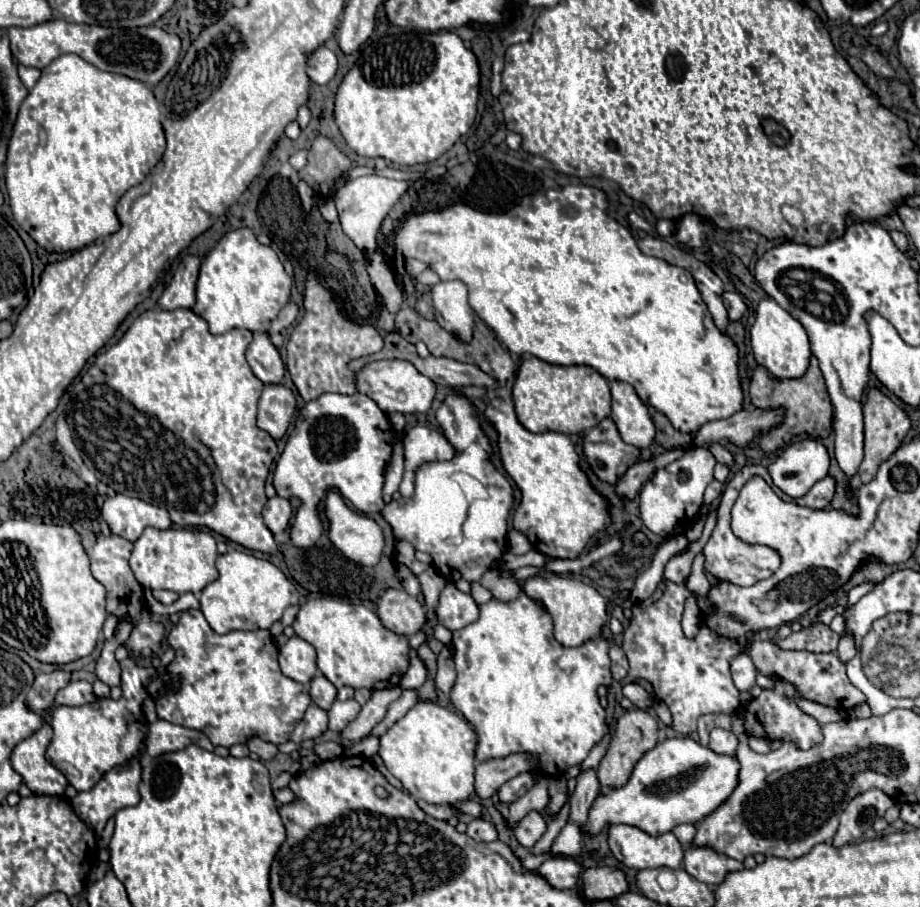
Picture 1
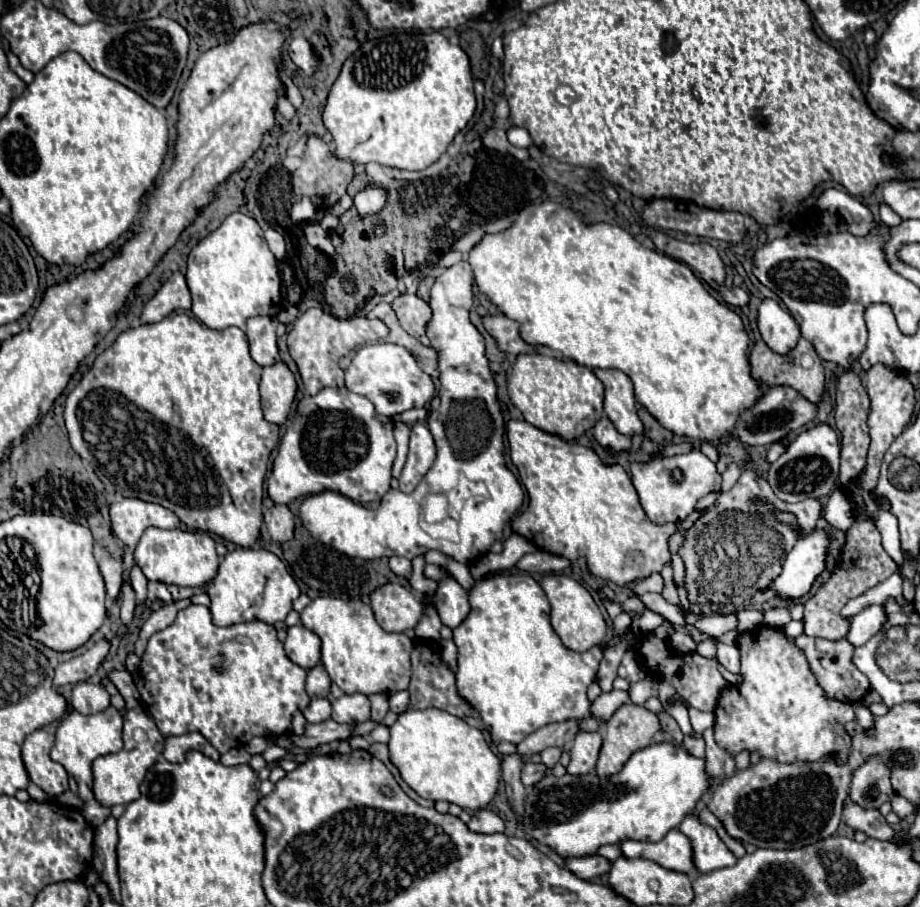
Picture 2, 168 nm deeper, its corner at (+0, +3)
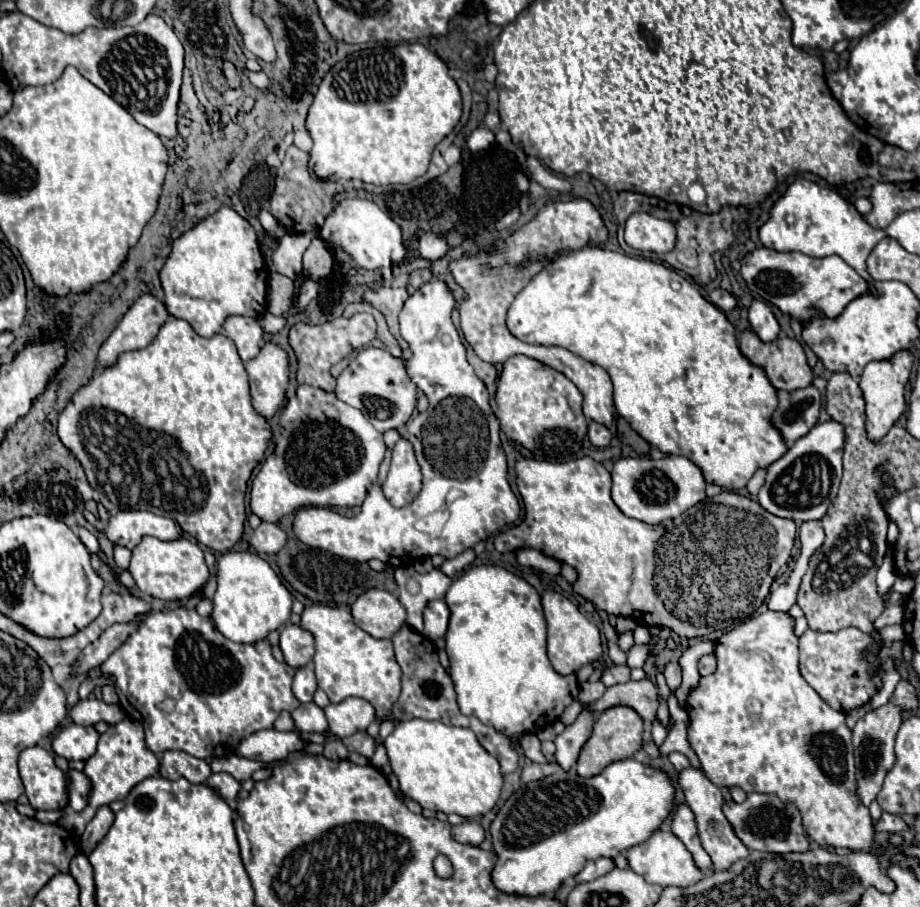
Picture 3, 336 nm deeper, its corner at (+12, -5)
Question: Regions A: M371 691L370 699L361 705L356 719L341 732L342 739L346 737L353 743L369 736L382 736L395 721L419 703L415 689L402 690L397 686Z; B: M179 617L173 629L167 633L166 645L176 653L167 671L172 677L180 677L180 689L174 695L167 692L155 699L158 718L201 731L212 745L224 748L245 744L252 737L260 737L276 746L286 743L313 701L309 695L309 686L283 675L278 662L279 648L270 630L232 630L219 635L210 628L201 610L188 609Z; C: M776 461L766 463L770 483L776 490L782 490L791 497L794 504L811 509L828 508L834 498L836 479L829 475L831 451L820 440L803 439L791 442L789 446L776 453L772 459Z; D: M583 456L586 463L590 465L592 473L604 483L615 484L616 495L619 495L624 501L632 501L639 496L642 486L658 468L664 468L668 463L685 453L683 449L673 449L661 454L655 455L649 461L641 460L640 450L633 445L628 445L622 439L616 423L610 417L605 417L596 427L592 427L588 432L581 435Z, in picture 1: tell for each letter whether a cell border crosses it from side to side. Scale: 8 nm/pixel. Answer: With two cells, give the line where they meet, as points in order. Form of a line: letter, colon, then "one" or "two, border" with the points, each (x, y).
A: two, border (403, 690), (389, 706), (383, 719), (370, 732), (371, 735)
B: one
C: two, border (828, 475), (826, 474), (820, 478), (800, 498), (795, 498), (792, 501)
D: two, border (640, 461), (632, 464), (616, 480), (616, 483)

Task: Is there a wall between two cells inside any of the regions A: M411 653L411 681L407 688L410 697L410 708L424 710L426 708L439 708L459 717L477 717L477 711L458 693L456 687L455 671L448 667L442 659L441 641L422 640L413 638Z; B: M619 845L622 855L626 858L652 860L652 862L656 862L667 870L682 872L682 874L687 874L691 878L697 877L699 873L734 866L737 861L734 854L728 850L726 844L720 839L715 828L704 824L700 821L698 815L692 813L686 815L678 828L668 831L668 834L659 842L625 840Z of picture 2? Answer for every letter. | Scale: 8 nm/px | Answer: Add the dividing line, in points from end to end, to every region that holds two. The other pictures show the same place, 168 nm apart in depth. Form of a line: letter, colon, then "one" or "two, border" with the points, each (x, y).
A: one
B: two, border (677, 829), (690, 840), (693, 862), (699, 872)

